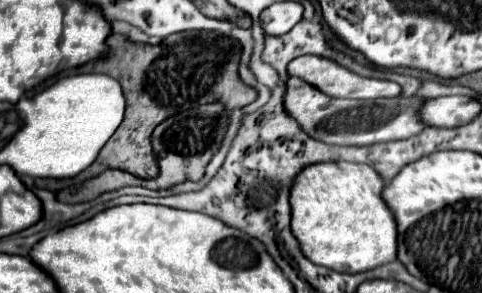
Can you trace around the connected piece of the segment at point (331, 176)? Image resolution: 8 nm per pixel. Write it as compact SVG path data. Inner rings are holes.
M324 162L304 168L290 192L292 232L314 264L358 274L398 258L398 230L390 206L382 200L384 180L368 164Z

